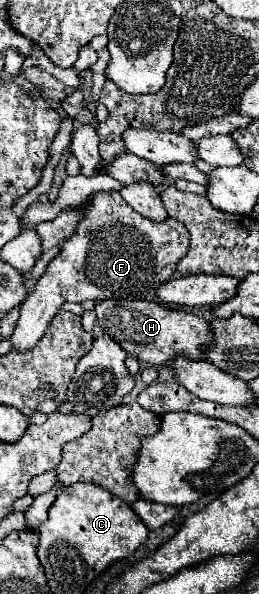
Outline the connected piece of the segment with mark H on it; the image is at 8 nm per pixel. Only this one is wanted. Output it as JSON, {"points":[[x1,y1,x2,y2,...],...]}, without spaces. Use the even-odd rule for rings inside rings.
{"points":[[105,299,95,303,97,323,103,331,125,349,127,355,139,359,149,365,169,365,169,361,177,355,189,355,193,359,205,359,201,353,201,345,209,345,209,323,203,317,193,313,185,313,183,309,169,309,157,301,143,299]]}

